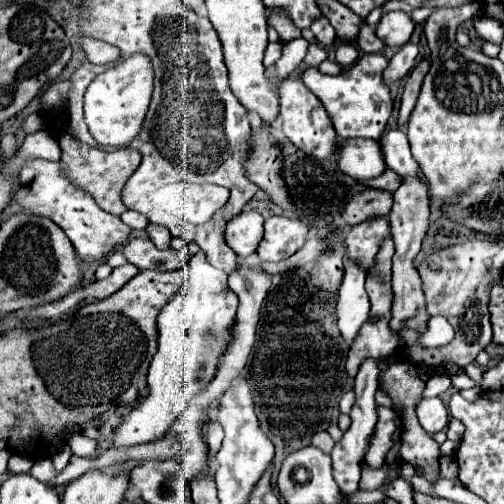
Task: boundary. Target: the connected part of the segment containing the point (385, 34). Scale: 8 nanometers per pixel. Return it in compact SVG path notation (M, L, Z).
M390 11L382 15L380 23L376 25L376 35L388 45L388 47L400 47L410 41L410 35L414 31L414 21L404 11Z

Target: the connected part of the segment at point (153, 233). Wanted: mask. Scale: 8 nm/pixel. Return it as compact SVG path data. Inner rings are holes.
M150 223L150 225L146 227L146 233L148 233L150 241L156 246L162 246L162 249L169 248L172 235L170 235L170 231L166 231L166 227L158 227L158 225L152 225L152 223Z

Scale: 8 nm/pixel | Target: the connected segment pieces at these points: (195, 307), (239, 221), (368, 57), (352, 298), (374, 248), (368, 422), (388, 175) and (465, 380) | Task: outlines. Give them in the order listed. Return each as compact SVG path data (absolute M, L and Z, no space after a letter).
M198 251L190 257L188 277L180 291L158 315L158 351L148 369L148 397L142 399L118 425L112 449L150 443L166 435L172 423L184 413L188 399L202 391L214 377L218 357L230 343L230 327L238 309L238 297L228 289L226 275L206 261Z
M242 211L226 227L226 243L238 257L256 253L264 235L264 217L256 211Z
M364 53L352 67L346 67L340 75L322 75L316 67L302 73L304 85L324 103L334 129L342 141L346 139L380 139L386 127L386 121L392 113L390 89L382 83L382 71L386 69L388 59L382 53Z
M346 265L344 281L336 303L336 317L338 329L348 343L354 341L354 337L360 331L360 325L368 319L370 301L364 289L364 281L366 273L362 269L358 269L356 265Z
M374 217L358 225L352 225L344 241L348 261L356 263L368 273L376 265L380 243L386 237L390 237L390 223L386 217Z
M366 359L360 365L360 371L356 375L356 383L354 383L356 405L354 405L354 409L350 413L352 425L342 435L342 439L334 445L334 449L330 453L332 455L332 475L334 475L334 481L338 483L340 491L344 493L344 497L352 495L358 489L358 483L360 483L360 465L362 465L364 453L366 453L366 449L370 445L370 435L372 435L374 425L376 425L376 405L374 405L376 389L378 389L378 365L376 365L374 359Z
M384 171L380 177L376 177L376 179L368 179L368 181L362 181L364 185L368 185L368 187L376 187L376 189L386 189L386 191L396 191L400 185L402 185L402 177L400 175L396 175L394 171Z
M459 371L451 377L452 385L458 390L469 389L476 386L476 382L471 379L465 371Z

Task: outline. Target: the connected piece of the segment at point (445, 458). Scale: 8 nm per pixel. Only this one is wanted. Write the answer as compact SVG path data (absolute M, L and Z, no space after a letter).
M442 455L440 457L440 471L438 471L438 477L442 479L458 479L458 469L456 469L456 459L450 457L450 455Z

